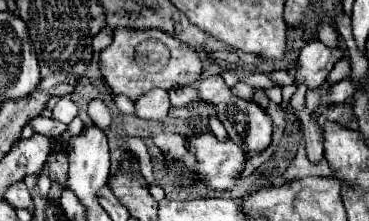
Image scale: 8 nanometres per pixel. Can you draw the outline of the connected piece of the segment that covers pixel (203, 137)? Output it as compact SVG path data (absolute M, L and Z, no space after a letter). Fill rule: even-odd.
M212 132L192 136L188 148L196 154L198 174L204 174L204 180L216 190L230 190L248 160L232 140L220 142Z

